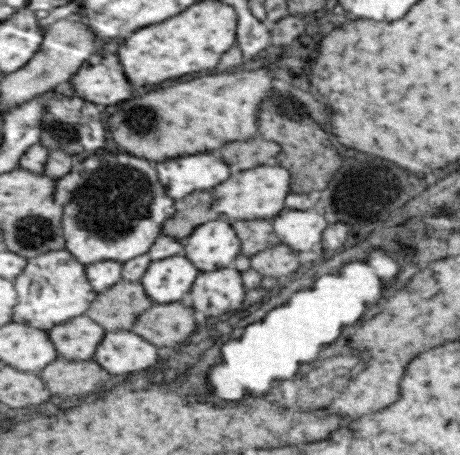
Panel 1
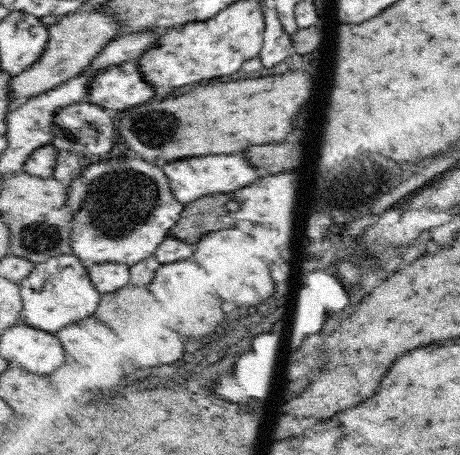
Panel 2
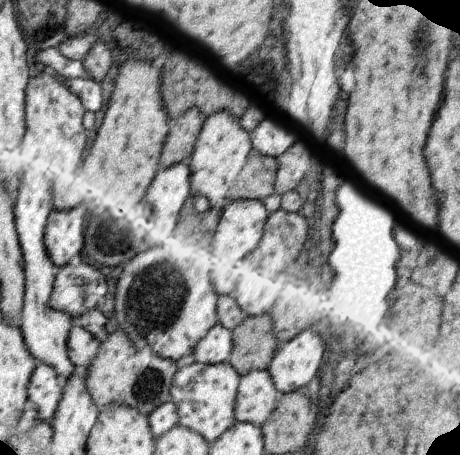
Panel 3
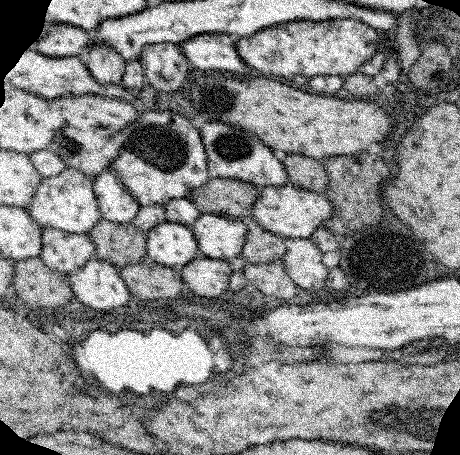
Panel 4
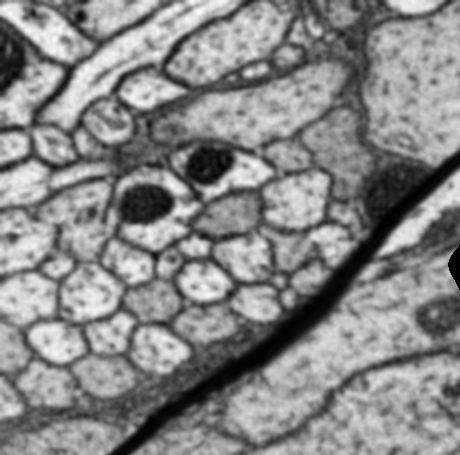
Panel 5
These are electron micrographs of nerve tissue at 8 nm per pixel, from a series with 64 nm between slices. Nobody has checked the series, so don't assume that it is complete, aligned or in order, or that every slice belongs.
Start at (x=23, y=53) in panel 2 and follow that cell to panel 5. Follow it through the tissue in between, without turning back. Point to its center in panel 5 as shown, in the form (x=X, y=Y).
(x=57, y=37)

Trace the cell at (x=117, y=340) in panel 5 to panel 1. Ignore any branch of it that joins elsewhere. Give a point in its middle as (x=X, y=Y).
(x=78, y=341)

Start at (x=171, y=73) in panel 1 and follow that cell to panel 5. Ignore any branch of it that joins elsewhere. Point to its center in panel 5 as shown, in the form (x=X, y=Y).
(x=259, y=27)

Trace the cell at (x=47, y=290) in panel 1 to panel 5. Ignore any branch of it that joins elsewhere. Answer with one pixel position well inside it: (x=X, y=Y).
(x=89, y=294)

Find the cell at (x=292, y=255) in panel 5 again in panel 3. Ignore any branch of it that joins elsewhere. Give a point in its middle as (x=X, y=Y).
(x=256, y=179)

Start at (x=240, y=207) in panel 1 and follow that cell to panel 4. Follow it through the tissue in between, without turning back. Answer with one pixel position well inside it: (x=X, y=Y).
(x=292, y=212)

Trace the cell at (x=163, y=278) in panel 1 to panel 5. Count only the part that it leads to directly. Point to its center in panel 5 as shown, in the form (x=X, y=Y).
(x=206, y=281)

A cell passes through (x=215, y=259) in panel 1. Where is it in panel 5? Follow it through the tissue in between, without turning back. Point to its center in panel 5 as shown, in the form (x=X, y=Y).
(x=250, y=260)

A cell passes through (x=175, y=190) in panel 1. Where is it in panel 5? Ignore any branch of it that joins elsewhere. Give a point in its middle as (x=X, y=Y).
(x=223, y=170)

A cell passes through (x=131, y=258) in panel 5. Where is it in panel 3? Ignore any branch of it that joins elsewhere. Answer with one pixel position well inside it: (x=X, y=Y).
(x=217, y=344)

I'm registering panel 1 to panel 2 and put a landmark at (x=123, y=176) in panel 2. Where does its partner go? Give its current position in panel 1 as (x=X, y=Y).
(x=119, y=170)

